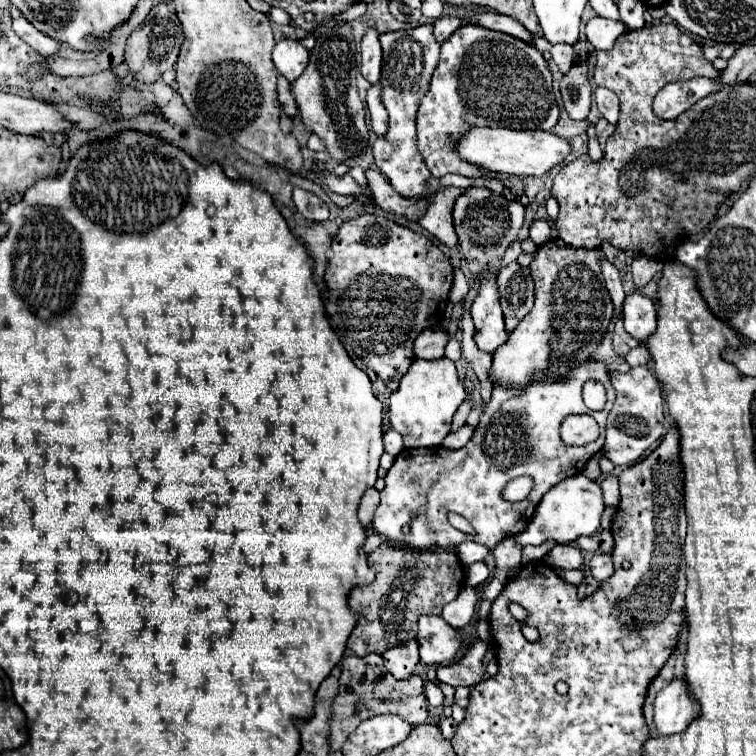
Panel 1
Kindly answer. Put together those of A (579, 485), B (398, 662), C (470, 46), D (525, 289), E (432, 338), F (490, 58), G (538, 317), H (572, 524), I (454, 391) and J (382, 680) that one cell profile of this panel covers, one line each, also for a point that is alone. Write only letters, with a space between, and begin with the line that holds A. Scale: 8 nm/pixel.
A H
B
C F
D
E
G
I
J

